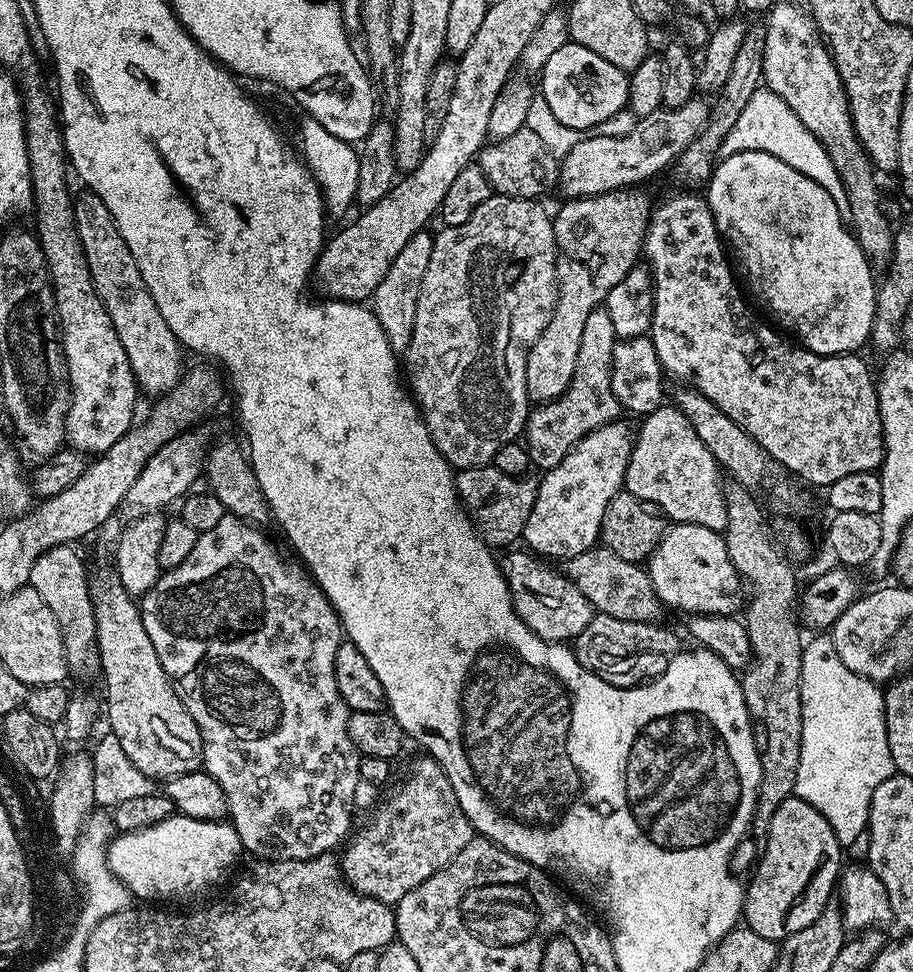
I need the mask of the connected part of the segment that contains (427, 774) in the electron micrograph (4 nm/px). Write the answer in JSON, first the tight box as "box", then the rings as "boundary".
{"box":[342,758,474,906],"boundary":[[[423,758],[417,762],[412,770],[412,774],[408,778],[408,784],[404,784],[388,801],[384,804],[384,809],[376,816],[376,824],[372,824],[369,828],[358,833],[356,837],[351,837],[352,845],[344,852],[344,860],[342,856],[342,871],[345,879],[361,896],[369,896],[375,900],[381,900],[384,904],[394,906],[406,894],[410,894],[410,890],[414,890],[414,886],[418,886],[422,882],[426,882],[426,878],[430,878],[438,870],[442,870],[451,860],[457,856],[462,850],[462,846],[466,846],[474,839],[474,829],[472,823],[466,818],[466,814],[462,814],[462,806],[458,806],[458,798],[454,794],[454,786],[450,786],[450,778],[446,778],[444,768],[434,759]]]}

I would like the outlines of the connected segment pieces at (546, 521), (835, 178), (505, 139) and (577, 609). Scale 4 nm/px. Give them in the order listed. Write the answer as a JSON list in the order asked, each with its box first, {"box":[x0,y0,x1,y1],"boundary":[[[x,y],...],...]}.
[{"box":[522,422,633,562],"boundary":[[[613,422],[603,424],[601,428],[595,428],[590,434],[582,437],[575,448],[568,451],[566,458],[562,458],[562,462],[558,462],[556,468],[547,469],[539,477],[537,498],[533,510],[526,520],[522,537],[523,543],[528,543],[529,545],[525,545],[537,557],[557,556],[561,562],[564,562],[597,547],[604,527],[604,512],[608,509],[608,503],[624,488],[624,475],[632,454],[633,429],[630,430],[626,425],[620,423]]]},{"box":[720,86,850,217],"boundary":[[[758,86],[754,94],[750,94],[750,102],[742,106],[742,114],[738,114],[738,122],[734,122],[734,130],[730,130],[730,134],[726,136],[720,147],[721,157],[733,156],[739,152],[774,154],[774,158],[786,162],[786,166],[794,166],[798,174],[806,174],[806,178],[818,182],[818,186],[822,186],[822,190],[826,190],[826,194],[834,198],[834,206],[838,206],[840,217],[850,217],[846,186],[843,185],[830,154],[824,149],[822,142],[802,124],[801,119],[794,114],[790,106],[768,87]]]},{"box":[478,126,558,200],"boundary":[[[525,126],[517,127],[495,142],[485,143],[480,150],[478,163],[491,187],[501,196],[536,200],[558,184],[558,160],[551,156],[542,139]]]},{"box":[499,550,594,642],"boundary":[[[508,550],[499,557],[500,573],[504,575],[504,581],[508,589],[512,591],[512,605],[514,610],[526,622],[530,631],[536,633],[549,642],[572,642],[582,630],[592,621],[594,609],[592,604],[570,582],[563,571],[555,572],[547,568],[547,563],[541,562],[531,551],[514,552]]]}]

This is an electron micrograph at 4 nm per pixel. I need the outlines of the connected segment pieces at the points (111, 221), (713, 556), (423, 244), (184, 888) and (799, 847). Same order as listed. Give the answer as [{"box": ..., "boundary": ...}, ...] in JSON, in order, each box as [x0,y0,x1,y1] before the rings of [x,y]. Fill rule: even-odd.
[{"box":[72,190,182,394],"boundary":[[[84,190],[81,196],[79,193],[75,197],[72,209],[78,226],[78,238],[90,266],[94,290],[106,306],[110,320],[114,322],[114,330],[118,330],[118,342],[122,342],[122,350],[126,350],[126,358],[130,358],[137,385],[143,391],[145,388],[148,392],[160,392],[156,394],[167,393],[176,387],[182,375],[180,341],[170,326],[166,326],[162,310],[154,306],[154,298],[150,298],[150,290],[146,290],[146,282],[142,282],[138,262],[134,262],[134,254],[130,254],[130,246],[126,246],[116,219],[110,210],[106,210],[106,202],[102,202],[102,198],[91,190]]]},{"box":[650,523,744,616],"boundary":[[[673,523],[660,539],[655,552],[650,557],[652,585],[661,605],[685,608],[688,614],[701,616],[732,616],[744,600],[740,589],[742,577],[730,562],[726,542],[721,533],[697,524]],[[666,566],[676,566],[678,574],[666,576]]]},{"box":[370,230,434,353],"boundary":[[[425,230],[414,234],[406,246],[402,246],[398,258],[386,270],[386,278],[378,286],[378,290],[370,298],[378,322],[384,331],[384,338],[390,342],[393,353],[407,353],[408,343],[414,330],[414,314],[418,306],[418,294],[422,290],[422,278],[426,274],[426,266],[430,266],[430,254],[434,236],[431,231]]]},{"box":[108,814,242,902],"boundary":[[[173,814],[146,830],[117,835],[109,845],[108,855],[110,872],[124,883],[137,901],[160,902],[156,900],[192,900],[195,896],[210,891],[215,884],[220,884],[227,878],[236,859],[242,856],[242,849],[231,823]]]},{"box":[743,794,842,942],"boundary":[[[795,794],[787,796],[770,818],[768,837],[763,842],[758,863],[751,873],[752,881],[746,884],[743,923],[752,928],[754,934],[762,934],[762,938],[773,942],[783,942],[789,936],[798,934],[798,930],[806,930],[806,926],[810,926],[818,914],[822,914],[826,902],[833,899],[832,887],[833,890],[837,887],[842,876],[840,852],[842,845],[836,841],[830,822],[826,822],[826,818],[822,818],[822,814],[818,814],[810,802],[801,800]]]}]

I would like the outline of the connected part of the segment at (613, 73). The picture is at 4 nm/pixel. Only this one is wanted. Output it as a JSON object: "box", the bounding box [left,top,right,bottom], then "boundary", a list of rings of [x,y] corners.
{"box":[539,42,629,130],"boundary":[[[569,42],[559,47],[554,54],[550,55],[550,58],[546,59],[539,76],[539,95],[544,96],[546,102],[549,103],[550,110],[558,118],[558,122],[575,130],[581,130],[581,128],[593,130],[600,123],[606,123],[612,115],[618,114],[628,103],[629,73],[623,72],[606,58],[598,58],[598,54],[594,54],[594,50],[590,50],[585,44]]]}

